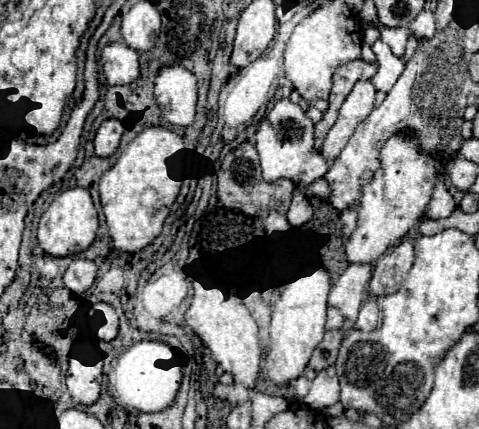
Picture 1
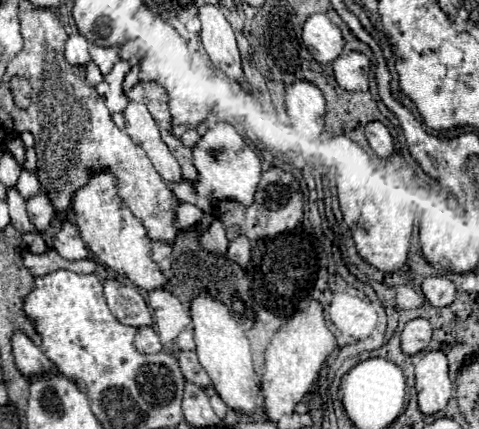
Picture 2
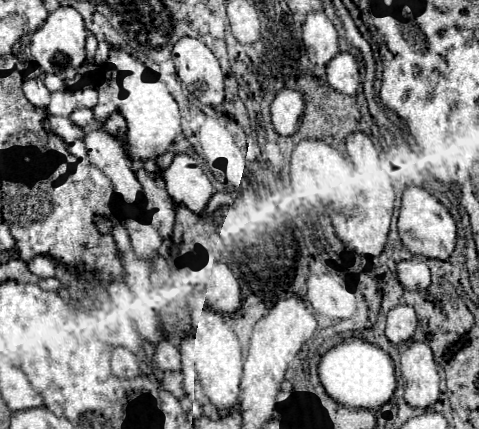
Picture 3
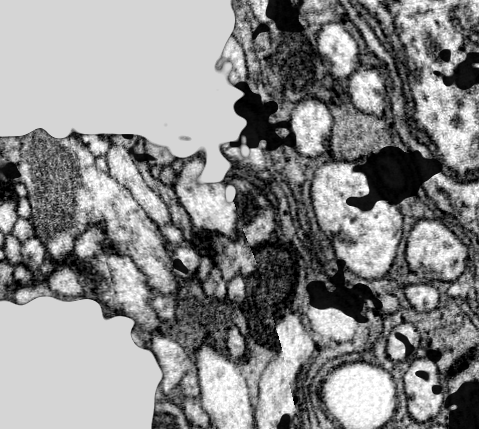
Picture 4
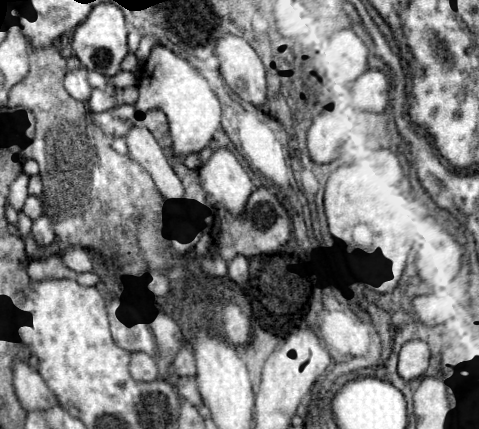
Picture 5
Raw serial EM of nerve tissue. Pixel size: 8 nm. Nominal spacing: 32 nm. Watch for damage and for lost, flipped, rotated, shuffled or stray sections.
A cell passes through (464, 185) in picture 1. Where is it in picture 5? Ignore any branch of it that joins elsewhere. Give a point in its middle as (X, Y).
(43, 231)

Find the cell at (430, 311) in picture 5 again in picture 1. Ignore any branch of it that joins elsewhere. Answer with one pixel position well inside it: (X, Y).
(77, 278)

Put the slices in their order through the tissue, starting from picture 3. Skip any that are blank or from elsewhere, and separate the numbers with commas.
3, 5, 4, 2, 1

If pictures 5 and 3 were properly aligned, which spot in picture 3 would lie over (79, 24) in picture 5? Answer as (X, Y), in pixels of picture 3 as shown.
(37, 29)

